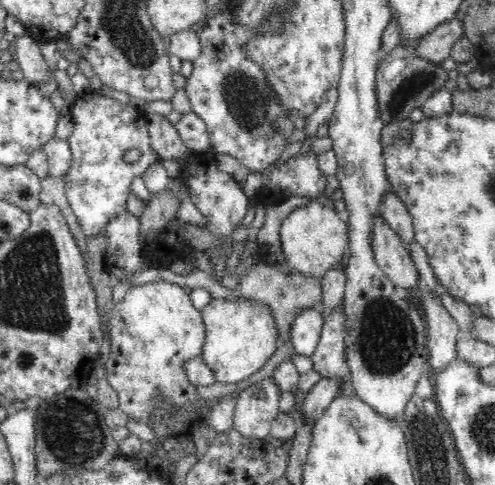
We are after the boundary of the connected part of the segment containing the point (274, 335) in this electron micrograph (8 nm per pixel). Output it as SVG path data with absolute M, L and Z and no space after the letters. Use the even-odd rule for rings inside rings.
M244 297L240 300L225 300L224 298L212 299L201 311L204 325L206 325L206 342L202 348L202 361L214 371L216 383L242 382L258 372L267 360L270 360L278 348L279 326L268 305L250 301Z

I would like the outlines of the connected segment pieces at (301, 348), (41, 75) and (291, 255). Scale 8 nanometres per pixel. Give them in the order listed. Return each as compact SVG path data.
M304 308L298 312L294 324L290 326L290 335L294 343L295 352L304 356L311 356L320 342L325 317L319 309Z
M28 34L26 36L16 36L16 58L20 64L20 69L24 73L24 81L33 86L41 87L51 78L50 68L44 60L37 40Z
M310 201L295 208L282 221L279 243L285 261L293 270L310 277L323 277L333 266L340 264L344 250L348 247L346 222L323 201Z

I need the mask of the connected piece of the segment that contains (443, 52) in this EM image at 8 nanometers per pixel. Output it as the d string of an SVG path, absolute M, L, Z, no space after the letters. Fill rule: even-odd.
M454 18L444 24L440 24L420 40L416 54L426 60L441 63L450 58L454 44L465 37L464 25Z

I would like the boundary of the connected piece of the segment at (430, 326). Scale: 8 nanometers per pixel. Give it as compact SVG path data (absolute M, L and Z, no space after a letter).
M434 293L424 304L427 328L428 362L436 375L456 357L458 323Z

